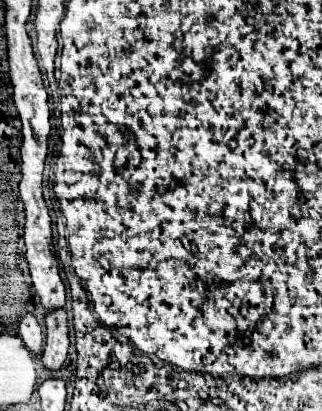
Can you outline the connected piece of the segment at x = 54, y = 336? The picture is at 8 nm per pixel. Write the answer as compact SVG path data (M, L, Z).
M57 309L55 313L47 313L47 345L43 351L43 365L51 371L63 367L69 351L69 325L65 309Z

